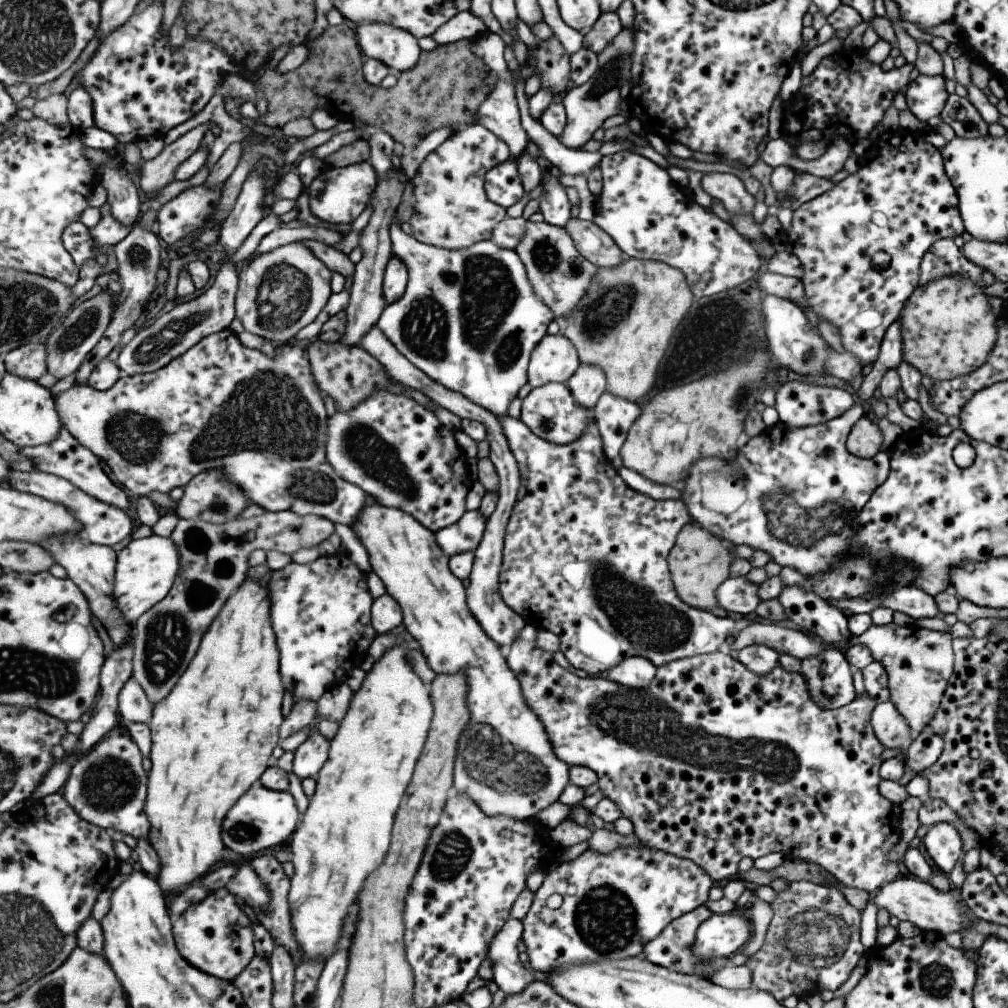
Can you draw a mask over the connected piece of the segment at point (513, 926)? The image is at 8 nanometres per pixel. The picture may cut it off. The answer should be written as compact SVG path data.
M511 918L491 942L488 958L492 961L492 981L506 996L521 994L535 982L535 976L519 960L519 940L523 934L523 922Z

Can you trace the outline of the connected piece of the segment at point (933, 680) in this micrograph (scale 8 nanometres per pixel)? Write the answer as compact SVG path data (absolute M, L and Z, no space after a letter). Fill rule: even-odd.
M871 624L863 634L850 635L845 648L863 644L869 650L872 661L878 661L886 673L886 684L891 702L903 716L914 734L921 733L937 711L943 692L947 688L954 664L952 637L947 632L933 632L914 624L886 626Z

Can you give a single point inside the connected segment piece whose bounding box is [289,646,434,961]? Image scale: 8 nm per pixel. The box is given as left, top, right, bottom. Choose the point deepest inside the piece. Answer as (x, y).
(344, 835)

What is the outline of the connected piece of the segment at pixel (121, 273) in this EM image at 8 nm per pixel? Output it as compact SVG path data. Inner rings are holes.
M139 221L133 226L131 234L125 238L116 248L116 260L118 262L118 271L114 275L120 282L121 292L117 295L117 308L113 314L113 320L103 336L103 340L99 342L97 348L93 348L81 369L77 372L76 386L88 385L93 370L97 368L101 360L105 360L121 342L123 338L123 332L133 328L135 322L141 318L143 310L145 310L145 304L151 300L151 294L155 292L157 288L157 272L159 268L162 268L165 264L161 261L161 240L157 234L155 228L146 230L140 228Z

